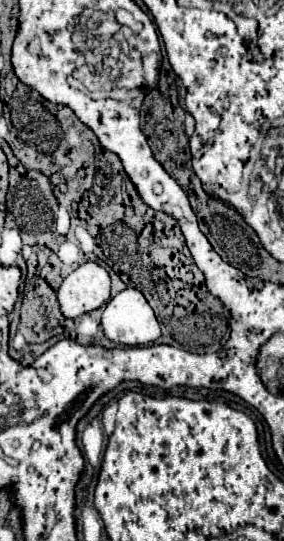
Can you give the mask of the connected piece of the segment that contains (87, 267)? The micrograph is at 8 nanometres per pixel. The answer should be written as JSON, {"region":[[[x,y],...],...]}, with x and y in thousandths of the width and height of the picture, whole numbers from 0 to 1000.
{"region":[[[296,484],[246,503],[204,532],[211,573],[232,588],[268,588],[352,569],[387,551],[387,510],[338,484]]]}

